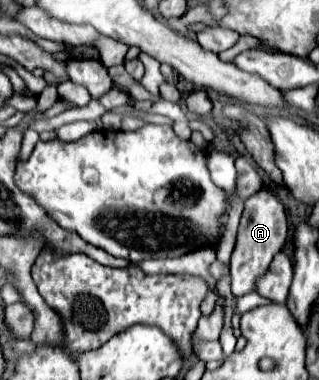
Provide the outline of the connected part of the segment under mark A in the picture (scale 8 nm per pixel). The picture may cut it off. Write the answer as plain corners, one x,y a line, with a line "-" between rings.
257,191
245,199
245,211
241,215
237,243
231,253
231,291
233,295
245,295
255,291
257,279
265,275
273,257
287,241
287,217
283,203
271,191

